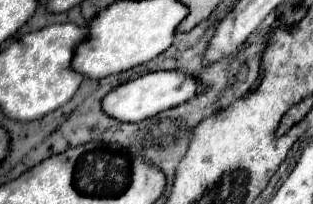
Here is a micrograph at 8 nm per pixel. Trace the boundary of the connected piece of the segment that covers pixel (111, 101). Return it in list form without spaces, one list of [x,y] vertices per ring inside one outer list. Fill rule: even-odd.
[[[155,71],[141,75],[133,81],[127,81],[113,89],[105,99],[103,99],[103,109],[107,115],[113,115],[119,121],[143,121],[147,117],[153,117],[165,109],[177,107],[191,97],[203,93],[207,87],[199,79],[193,79],[191,75],[185,75],[183,71]]]

